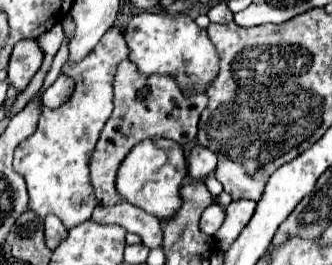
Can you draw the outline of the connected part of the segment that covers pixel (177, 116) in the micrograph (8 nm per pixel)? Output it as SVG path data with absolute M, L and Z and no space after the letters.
M128 59L122 61L114 77L114 111L100 133L100 139L90 163L92 187L96 191L98 203L114 205L120 201L120 195L116 193L116 185L114 185L116 171L122 159L126 157L126 153L138 141L146 137L162 135L180 145L186 145L192 139L196 139L196 125L206 103L208 103L206 93L184 97L178 83L172 79L172 75L140 75L140 71L136 71L136 65L132 61Z

